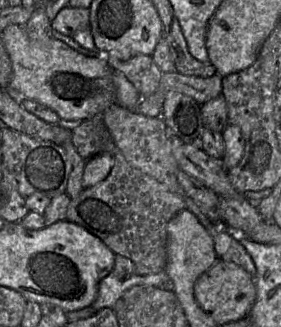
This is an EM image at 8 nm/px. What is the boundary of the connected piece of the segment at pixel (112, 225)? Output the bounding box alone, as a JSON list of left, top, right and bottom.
[66,150,186,275]

